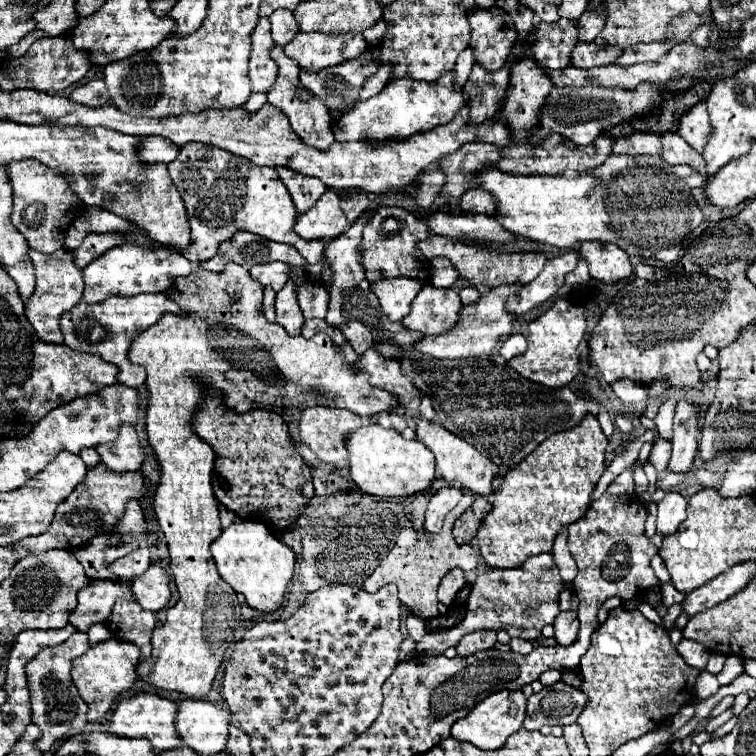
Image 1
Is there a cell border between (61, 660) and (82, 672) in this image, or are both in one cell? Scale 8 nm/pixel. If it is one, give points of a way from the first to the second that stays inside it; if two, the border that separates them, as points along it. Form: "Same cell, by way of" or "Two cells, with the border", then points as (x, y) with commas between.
Two cells, with the border (88, 721), (88, 705), (81, 699), (73, 683), (71, 669), (72, 662), (77, 657), (84, 655), (90, 646)

